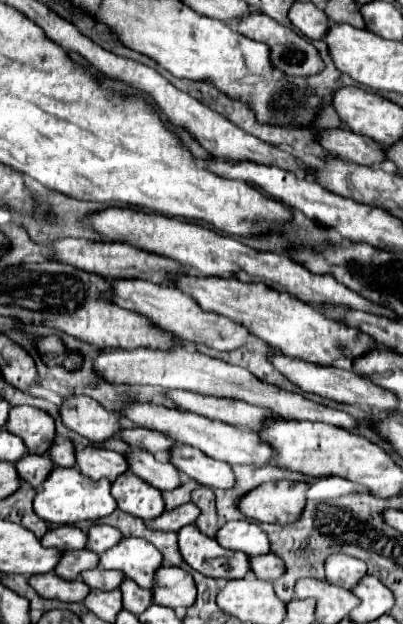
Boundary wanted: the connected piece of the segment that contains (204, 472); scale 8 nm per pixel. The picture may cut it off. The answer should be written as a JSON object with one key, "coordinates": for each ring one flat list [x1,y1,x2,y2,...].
{"coordinates":[[174,447,174,451,170,451,170,461,178,467,178,471,190,475,200,485,214,489,232,489,236,485,234,471,228,463,216,461,194,447]]}

